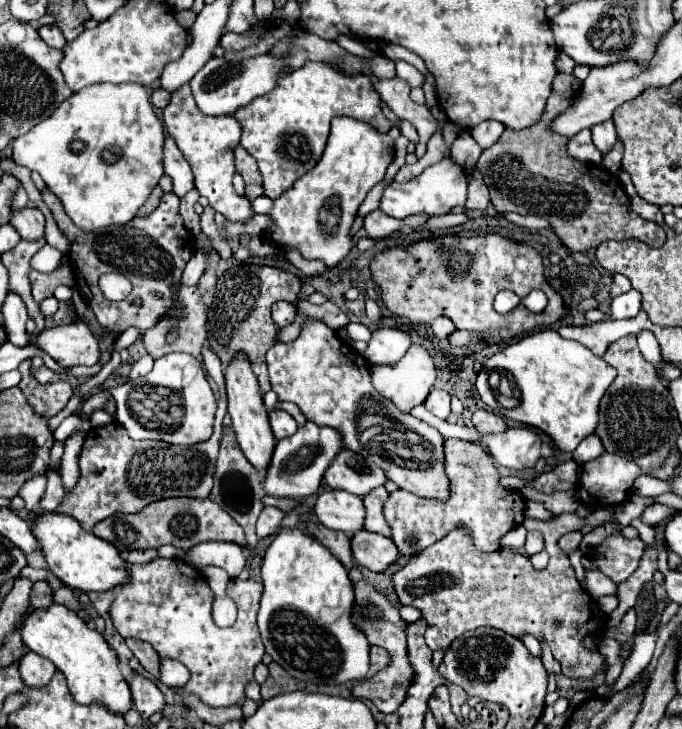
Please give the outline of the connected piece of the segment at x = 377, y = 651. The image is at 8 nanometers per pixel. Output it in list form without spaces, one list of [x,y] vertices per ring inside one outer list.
[[[371,646],[371,668],[369,670],[381,670],[387,664],[389,664],[389,654],[379,646]]]

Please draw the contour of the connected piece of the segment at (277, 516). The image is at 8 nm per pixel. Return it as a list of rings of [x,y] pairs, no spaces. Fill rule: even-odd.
[[[265,506],[259,520],[257,520],[257,538],[263,540],[271,534],[275,534],[279,530],[279,524],[283,520],[283,512],[273,508],[273,506]]]

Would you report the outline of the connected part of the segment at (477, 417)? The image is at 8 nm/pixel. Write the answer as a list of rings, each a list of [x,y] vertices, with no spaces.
[[[477,410],[473,414],[473,424],[483,434],[499,434],[499,432],[507,430],[507,424],[503,422],[503,418],[489,410]]]

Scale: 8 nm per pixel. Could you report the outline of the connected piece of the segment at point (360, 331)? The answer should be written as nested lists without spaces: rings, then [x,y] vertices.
[[[351,322],[347,326],[347,332],[349,332],[351,340],[363,340],[363,342],[367,342],[367,338],[371,338],[371,330],[367,326],[359,324],[359,322]]]

